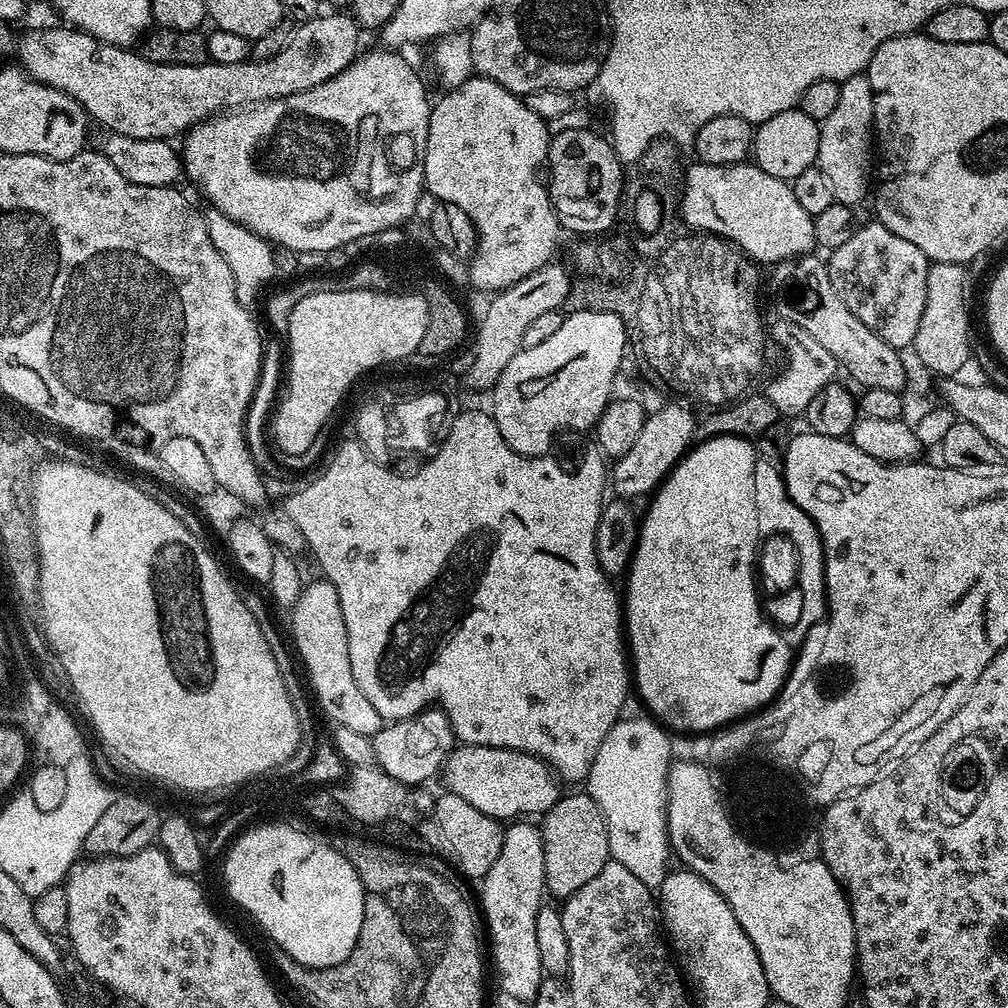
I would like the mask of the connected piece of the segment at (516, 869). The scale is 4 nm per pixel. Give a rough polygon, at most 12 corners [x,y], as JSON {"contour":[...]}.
{"contour":[[532,822],[504,829],[478,892],[500,988],[530,1002],[546,973],[546,896]]}

